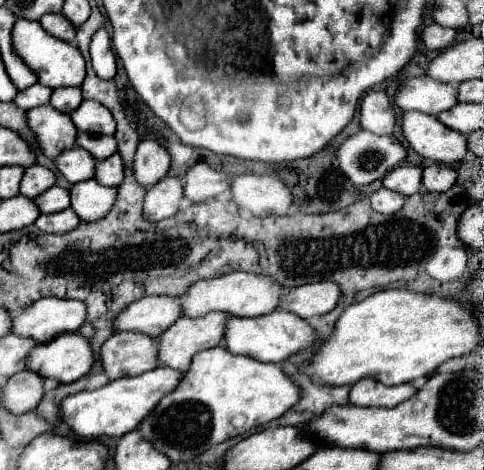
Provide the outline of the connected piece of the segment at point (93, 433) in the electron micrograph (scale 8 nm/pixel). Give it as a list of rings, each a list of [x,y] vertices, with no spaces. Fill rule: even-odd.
[[[157,367],[153,371],[147,371],[137,377],[123,377],[117,381],[107,383],[105,387],[99,387],[95,391],[81,391],[77,395],[69,395],[61,403],[61,415],[63,421],[81,437],[121,437],[133,429],[137,429],[137,423],[157,407],[157,403],[181,383],[183,371],[173,371],[171,367]]]

